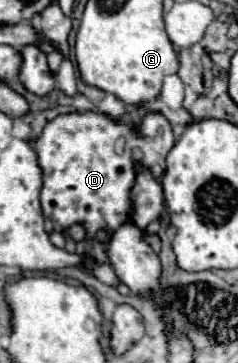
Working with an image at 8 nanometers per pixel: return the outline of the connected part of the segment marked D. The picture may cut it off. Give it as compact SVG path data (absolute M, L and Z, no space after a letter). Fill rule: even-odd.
M90 111L58 115L44 127L36 143L32 143L42 169L44 185L40 191L40 203L44 217L54 223L56 231L82 223L88 237L94 237L94 233L102 227L112 233L128 221L130 215L130 189L134 185L132 167L136 159L146 167L164 167L172 145L174 133L162 115L146 115L136 135L130 133L128 125L118 125L102 113ZM136 151L140 153L138 157Z

